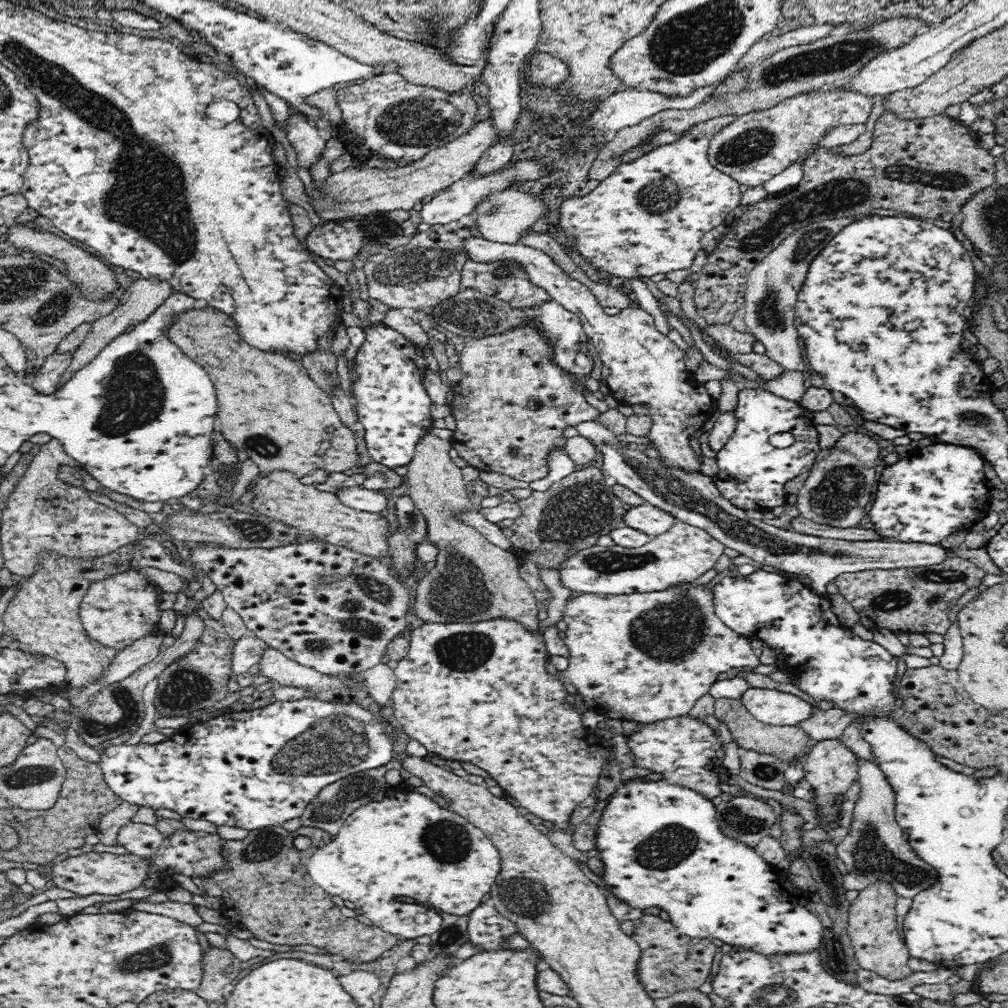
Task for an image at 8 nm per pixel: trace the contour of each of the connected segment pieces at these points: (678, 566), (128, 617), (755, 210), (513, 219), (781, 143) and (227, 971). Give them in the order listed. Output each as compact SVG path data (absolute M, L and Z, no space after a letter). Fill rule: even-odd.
M681 522L672 526L665 534L660 534L652 538L645 546L641 548L624 548L622 546L604 546L594 545L590 548L584 548L577 553L572 553L559 566L560 580L562 584L568 587L572 592L582 592L582 594L620 594L627 595L632 593L654 592L666 590L670 587L676 587L680 583L691 583L704 572L712 570L716 560L724 554L725 547L712 538L704 530L691 526L688 523Z
M140 567L132 568L108 578L96 580L83 596L79 606L80 624L92 639L104 646L121 651L139 638L161 633L157 626L162 614L158 605L164 592L154 581L139 573L139 570Z
M885 110L875 122L873 141L871 147L862 154L841 156L831 152L829 148L818 147L809 157L801 162L803 179L800 184L782 194L769 196L753 205L747 205L746 211L731 224L728 232L720 238L713 252L707 255L707 263L694 282L694 302L698 314L710 324L729 324L735 312L745 304L745 290L747 287L748 273L764 260L784 238L794 234L802 226L808 223L822 222L826 218L844 218L844 216L862 216L864 206L872 208L886 208L886 210L898 210L919 214L918 218L940 218L948 222L958 214L961 205L968 202L976 192L995 184L994 163L995 158L989 151L981 149L977 143L977 135L969 126L962 125L960 121L949 117L945 113L926 118L906 120L895 117ZM888 166L909 166L930 171L960 175L964 178L964 186L933 186L922 182L902 182L897 176L886 173Z
M514 186L493 193L484 198L484 202L472 212L480 236L492 242L508 244L519 242L520 236L528 234L532 226L540 221L540 216L545 212L545 203L536 196L522 191L522 188L516 189Z
M850 89L798 93L772 108L743 114L723 126L711 137L707 157L712 166L735 178L739 184L758 186L792 166L836 126L865 124L870 118L872 104L871 97Z
M210 948L202 958L202 970L203 977L201 980L201 985L195 990L195 992L200 995L204 1000L210 1000L215 1002L222 1002L224 992L224 986L230 984L236 976L238 976L241 961L229 952L227 949L218 950L216 948Z

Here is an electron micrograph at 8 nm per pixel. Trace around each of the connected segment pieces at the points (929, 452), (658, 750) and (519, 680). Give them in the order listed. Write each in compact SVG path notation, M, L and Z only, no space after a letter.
M931 443L892 466L880 467L876 498L867 514L881 539L938 545L954 532L982 521L990 508L990 487L984 474L985 461L974 449L951 443Z
M689 715L664 718L660 722L648 724L638 723L638 730L626 736L638 767L658 772L669 783L688 787L710 800L722 793L718 787L721 783L718 776L728 774L723 765L714 763L715 758L724 758L724 740L718 737L716 731L704 723L703 718Z
M495 618L471 623L424 623L411 632L409 641L409 651L406 658L400 659L398 665L394 668L397 687L392 695L392 700L394 700L394 706L392 706L394 709L393 718L402 725L408 738L418 740L426 748L430 757L440 762L448 759L475 764L478 768L482 768L484 775L489 775L496 780L497 785L503 788L505 796L512 796L522 808L526 808L528 812L532 812L542 820L553 822L556 828L570 829L573 832L574 825L569 824L571 814L580 802L586 800L592 794L594 788L598 785L600 772L606 764L611 748L602 738L596 736L593 729L584 726L582 717L580 717L584 710L568 703L566 701L567 693L562 682L555 675L548 674L546 660L544 659L546 658L547 648L543 633L530 632L524 625L510 619Z

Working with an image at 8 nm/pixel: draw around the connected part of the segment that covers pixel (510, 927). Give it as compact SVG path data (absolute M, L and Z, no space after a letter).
M491 903L481 904L468 918L469 942L476 947L476 952L516 950L522 938L510 920L501 916Z

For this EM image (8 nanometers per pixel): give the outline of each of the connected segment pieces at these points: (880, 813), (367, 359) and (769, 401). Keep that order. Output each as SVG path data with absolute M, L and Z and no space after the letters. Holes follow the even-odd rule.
M858 758L858 772L857 780L860 783L860 791L859 798L855 802L851 822L848 824L851 831L837 845L837 856L846 865L848 873L864 875L874 881L888 882L898 896L914 899L916 894L937 884L939 878L937 871L914 852L908 839L904 839L904 830L895 818L895 792L884 776L884 771L873 762Z
M383 322L372 324L370 327L363 326L365 339L358 347L353 365L349 368L354 372L352 379L352 396L354 396L354 411L358 414L358 423L366 431L364 439L368 449L368 455L372 462L396 469L412 462L416 451L416 445L433 428L430 406L433 404L424 388L423 376L427 371L426 359L422 355L420 346L409 342L403 334L388 327Z
M761 389L740 390L735 412L736 430L715 457L720 468L714 477L716 486L734 505L744 510L771 510L784 505L785 484L809 473L821 452L816 425L797 402ZM783 432L792 434L796 442L789 448L774 448L769 442L770 436Z

